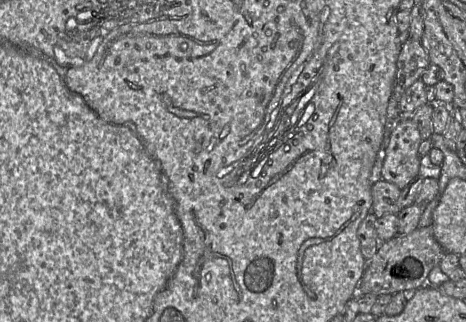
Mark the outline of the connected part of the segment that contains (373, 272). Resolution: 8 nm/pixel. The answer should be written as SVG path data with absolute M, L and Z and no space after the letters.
M432 226L418 227L412 233L396 235L380 242L374 257L368 261L359 282L357 294L395 294L399 291L415 291L427 284L431 270L439 265L446 251L434 237Z

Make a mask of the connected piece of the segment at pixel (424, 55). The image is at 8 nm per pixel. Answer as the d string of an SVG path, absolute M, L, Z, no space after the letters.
M411 37L407 39L402 45L396 65L394 95L399 102L403 92L421 79L430 65L429 55L421 40L414 40Z

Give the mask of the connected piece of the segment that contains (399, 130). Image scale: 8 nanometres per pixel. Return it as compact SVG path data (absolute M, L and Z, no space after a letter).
M402 116L390 133L388 145L383 150L382 179L401 190L419 177L420 156L418 148L422 138L412 116Z

